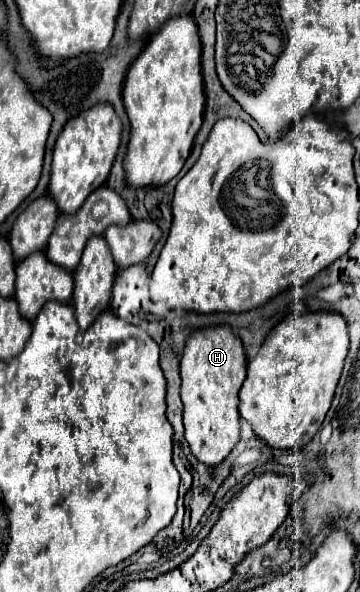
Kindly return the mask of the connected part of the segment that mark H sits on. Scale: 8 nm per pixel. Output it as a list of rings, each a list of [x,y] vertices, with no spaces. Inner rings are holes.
[[[215,326],[197,330],[187,338],[185,354],[181,358],[181,400],[183,400],[183,424],[185,440],[191,446],[191,454],[205,466],[215,468],[221,464],[229,452],[239,442],[239,390],[247,376],[247,356],[241,340],[233,334],[229,326]]]

